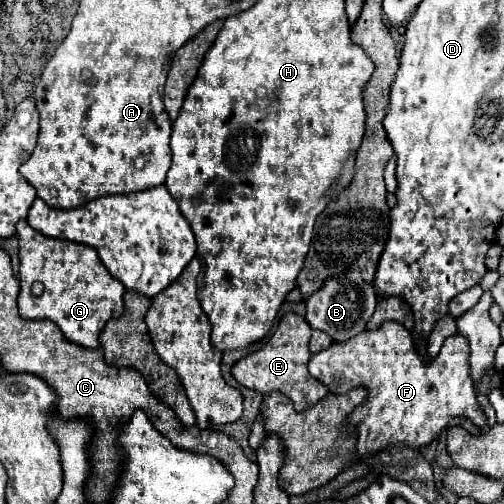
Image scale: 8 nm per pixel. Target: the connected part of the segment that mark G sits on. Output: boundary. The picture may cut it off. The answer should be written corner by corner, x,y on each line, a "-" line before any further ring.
27,220
17,222
17,238
19,238
19,260
21,260
21,268
19,268
21,290
19,290
17,304
19,304
21,318
29,318
29,320
47,318
61,328
63,336
69,342
75,342
83,348
97,348
99,332
103,330
107,320
123,314
125,286
107,272
107,268
97,256
97,250
93,250
91,246
69,242
69,240
59,240
59,238
49,238
33,230
27,224

